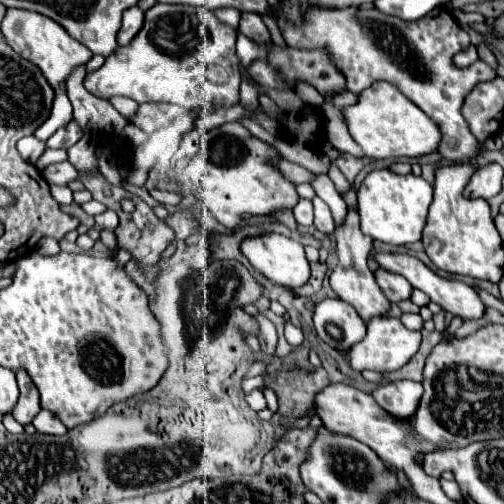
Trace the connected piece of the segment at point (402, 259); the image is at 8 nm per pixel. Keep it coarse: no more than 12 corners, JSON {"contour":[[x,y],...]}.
{"contour":[[373,252],[445,312],[463,320],[485,314],[475,288],[445,280],[409,254]]}

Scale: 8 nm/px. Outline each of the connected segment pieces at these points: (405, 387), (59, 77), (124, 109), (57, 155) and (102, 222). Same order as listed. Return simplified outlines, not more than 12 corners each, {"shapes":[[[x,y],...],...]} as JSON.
{"shapes":[[[411,380],[379,386],[371,396],[395,418],[411,418],[423,386]],[[9,8],[7,44],[55,92],[93,56],[51,18]],[[113,96],[109,102],[127,120],[137,110],[131,98]],[[47,148],[37,160],[39,168],[67,160],[67,152]],[[111,210],[95,216],[97,226],[115,230],[117,214]]]}

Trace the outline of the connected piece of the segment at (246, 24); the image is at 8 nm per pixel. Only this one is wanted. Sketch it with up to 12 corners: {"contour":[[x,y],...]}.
{"contour":[[242,12],[238,31],[263,44],[271,42],[259,14]]}

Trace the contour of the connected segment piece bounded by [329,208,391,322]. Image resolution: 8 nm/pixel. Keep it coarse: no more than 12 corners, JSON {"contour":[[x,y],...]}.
{"contour":[[357,208],[335,228],[333,292],[365,322],[391,302],[365,262],[373,240],[361,232]]}

